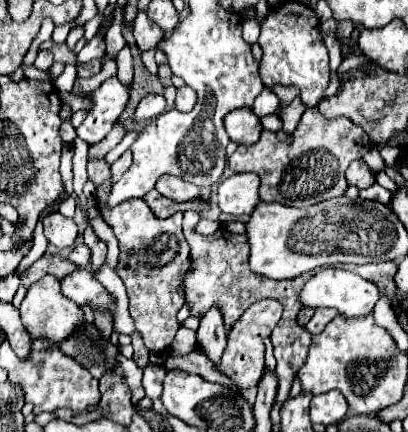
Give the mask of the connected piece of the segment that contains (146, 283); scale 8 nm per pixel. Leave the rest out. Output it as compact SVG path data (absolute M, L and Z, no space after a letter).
M109 181L97 187L97 205L119 241L119 263L115 271L125 283L129 311L135 321L135 329L143 335L145 347L149 351L163 353L179 329L175 317L185 301L183 273L189 269L189 245L181 233L183 213L175 213L169 219L159 219L151 213L143 199L129 199L113 209L103 209L109 189Z

